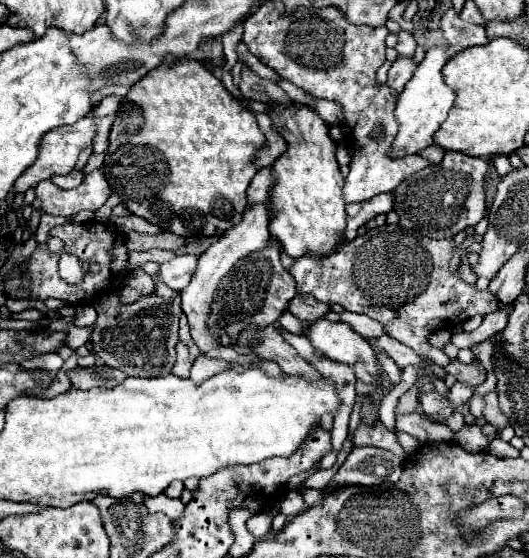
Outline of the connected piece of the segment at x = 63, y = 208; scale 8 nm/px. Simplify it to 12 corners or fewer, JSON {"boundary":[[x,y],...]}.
{"boundary":[[101,171],[77,189],[57,189],[51,181],[35,187],[43,211],[71,217],[97,211],[111,195]]}

